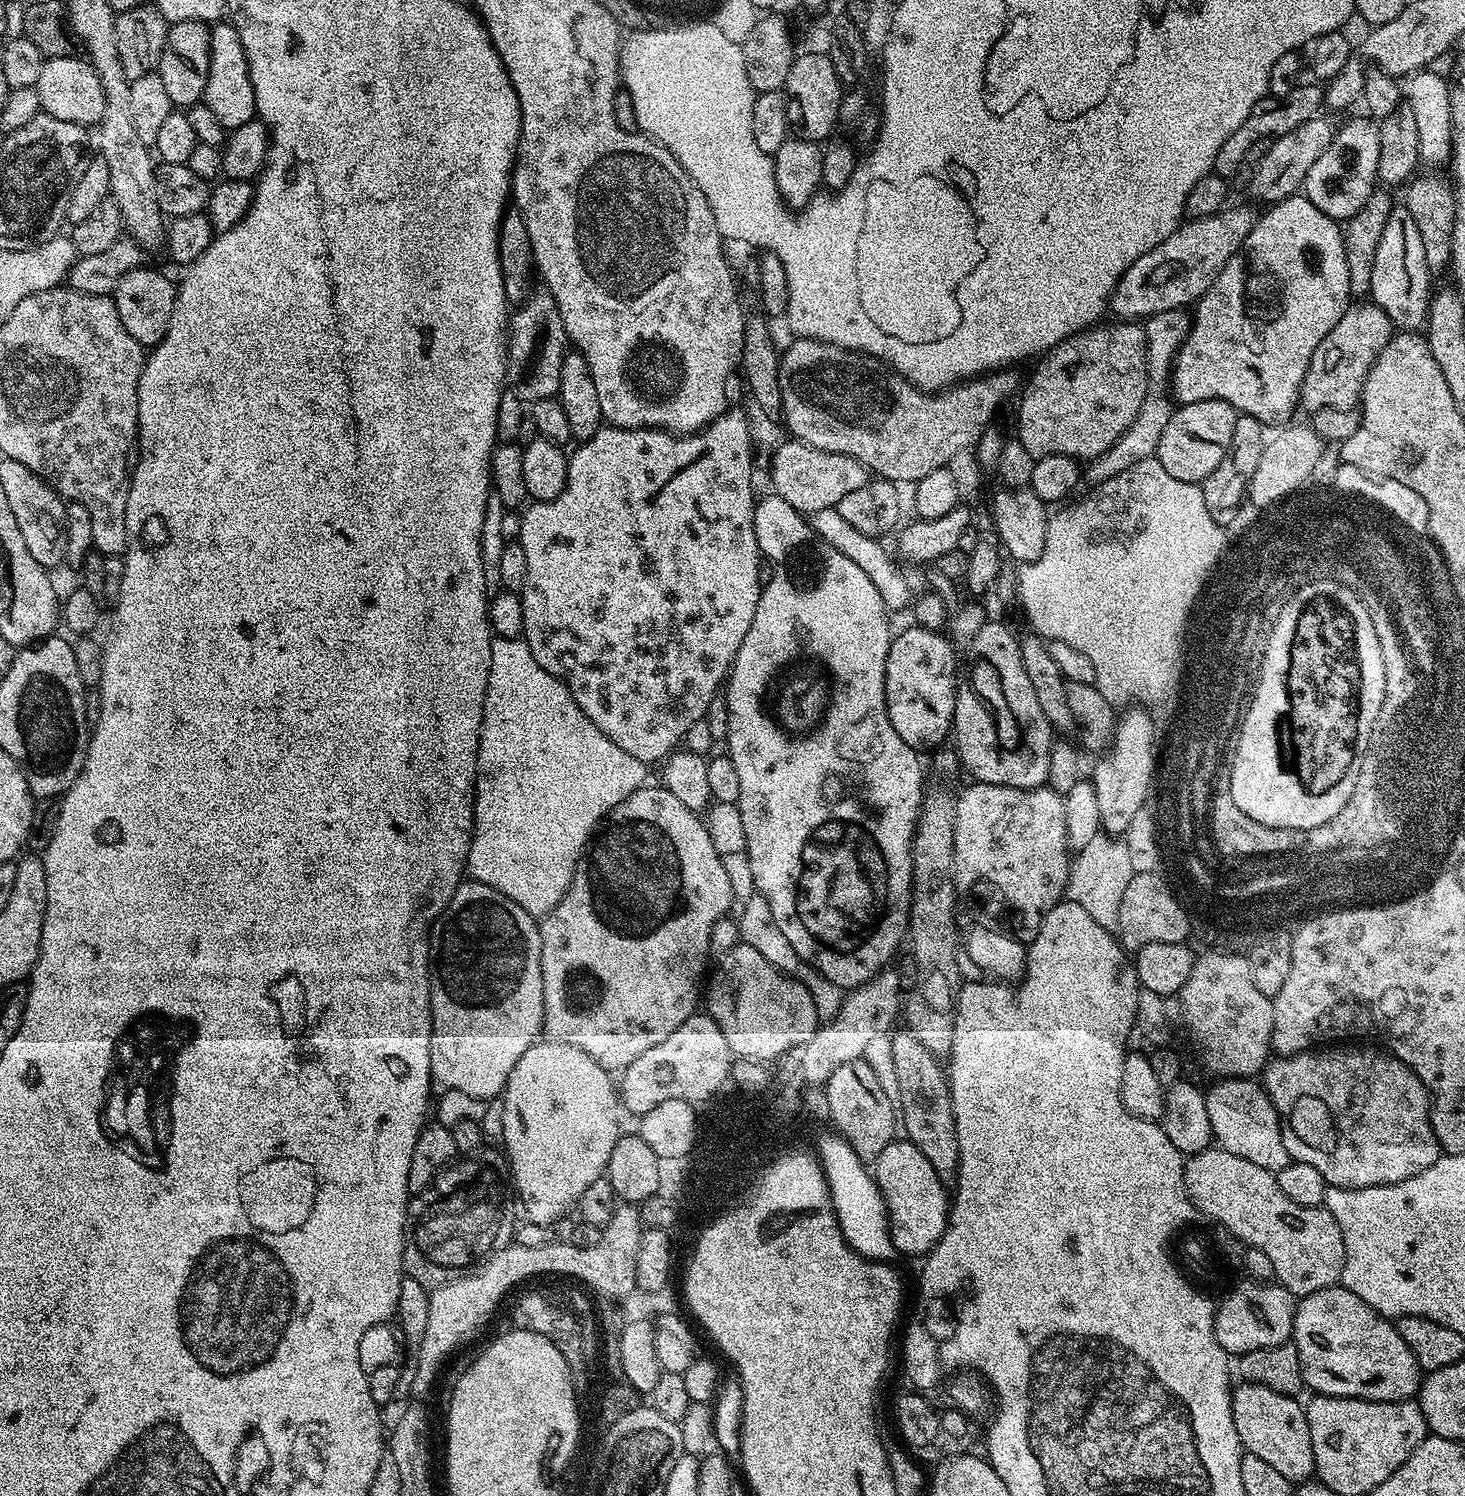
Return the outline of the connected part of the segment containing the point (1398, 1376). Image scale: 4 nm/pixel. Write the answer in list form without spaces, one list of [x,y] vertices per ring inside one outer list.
[[[1343,1286],[1323,1288],[1309,1296],[1299,1297],[1296,1317],[1292,1327],[1291,1343],[1298,1350],[1298,1362],[1302,1362],[1302,1378],[1313,1393],[1322,1396],[1353,1396],[1359,1400],[1394,1402],[1412,1400],[1419,1393],[1422,1369],[1410,1346],[1403,1341],[1395,1323],[1389,1317],[1374,1311],[1358,1294]]]

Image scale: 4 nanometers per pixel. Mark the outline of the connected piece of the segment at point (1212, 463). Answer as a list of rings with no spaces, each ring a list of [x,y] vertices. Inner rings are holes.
[[[1221,400],[1179,405],[1172,418],[1160,430],[1155,459],[1168,474],[1182,482],[1203,483],[1217,469],[1229,450],[1234,425],[1240,415],[1236,408]]]

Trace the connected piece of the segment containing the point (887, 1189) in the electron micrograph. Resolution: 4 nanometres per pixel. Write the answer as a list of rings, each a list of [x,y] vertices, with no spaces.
[[[893,1138],[874,1161],[875,1181],[888,1212],[888,1233],[901,1257],[923,1257],[931,1252],[948,1225],[949,1193],[944,1193],[931,1158],[920,1148],[919,1143],[907,1138]]]

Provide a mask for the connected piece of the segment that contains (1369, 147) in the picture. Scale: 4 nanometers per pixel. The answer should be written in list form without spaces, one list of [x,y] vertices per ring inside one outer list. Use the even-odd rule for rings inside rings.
[[[1367,119],[1348,120],[1344,125],[1341,123],[1336,129],[1336,137],[1330,142],[1330,146],[1326,146],[1326,151],[1318,158],[1318,162],[1310,166],[1310,174],[1306,174],[1304,179],[1303,195],[1307,196],[1310,202],[1314,202],[1318,210],[1322,210],[1337,222],[1344,222],[1355,217],[1359,213],[1356,211],[1371,198],[1372,187],[1377,187],[1378,184],[1376,171],[1378,170],[1378,144],[1382,129],[1376,125],[1379,123],[1375,119]]]

